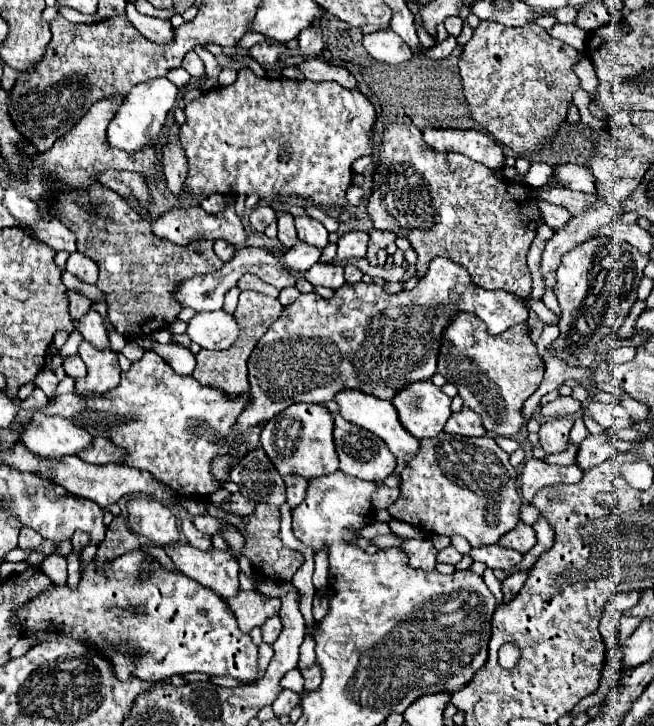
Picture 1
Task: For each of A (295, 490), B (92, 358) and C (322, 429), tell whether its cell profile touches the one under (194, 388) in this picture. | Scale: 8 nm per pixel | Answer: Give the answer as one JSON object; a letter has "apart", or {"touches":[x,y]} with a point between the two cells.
{"A":"apart","B":{"touches":[102,393]},"C":{"touches":[260,435]}}

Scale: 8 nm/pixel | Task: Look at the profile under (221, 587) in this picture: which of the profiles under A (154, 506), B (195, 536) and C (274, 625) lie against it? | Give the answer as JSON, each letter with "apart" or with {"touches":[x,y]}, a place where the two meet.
{"A":{"touches":[171,543]},"B":{"touches":[196,547]},"C":"apart"}

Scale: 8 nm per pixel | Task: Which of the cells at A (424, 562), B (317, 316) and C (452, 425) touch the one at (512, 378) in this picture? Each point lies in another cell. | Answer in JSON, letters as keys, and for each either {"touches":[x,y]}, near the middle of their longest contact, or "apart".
{"A":"apart","B":{"touches":[476,318]},"C":{"touches":[479,415]}}

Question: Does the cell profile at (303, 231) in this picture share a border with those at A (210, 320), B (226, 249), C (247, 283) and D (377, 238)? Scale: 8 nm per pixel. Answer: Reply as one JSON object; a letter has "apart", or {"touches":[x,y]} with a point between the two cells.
{"A":"apart","B":"apart","C":"apart","D":"apart"}

